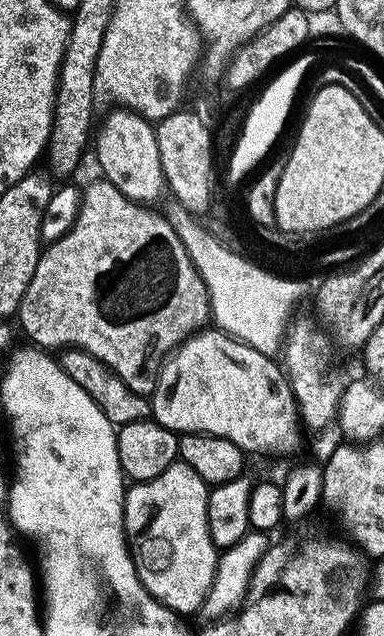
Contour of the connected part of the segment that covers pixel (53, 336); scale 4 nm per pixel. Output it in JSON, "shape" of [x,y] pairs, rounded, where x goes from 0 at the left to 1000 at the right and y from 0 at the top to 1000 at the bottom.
{"shape":[[[258,285],[216,300],[208,338],[188,363],[107,398],[99,428],[89,428],[52,480],[47,508],[86,546],[117,553],[224,553],[286,577],[349,616],[393,623],[419,575],[474,539],[555,505],[552,469],[445,347],[318,308],[297,289]]]}

